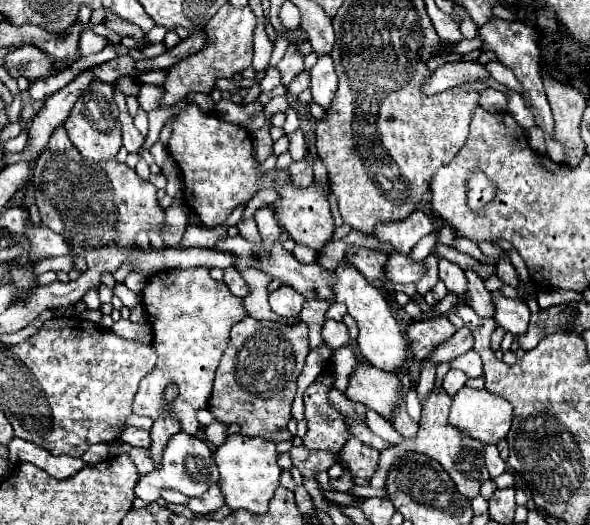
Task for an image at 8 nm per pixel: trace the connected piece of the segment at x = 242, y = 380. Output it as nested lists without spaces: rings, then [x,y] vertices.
[[[244,318],[240,324],[232,326],[230,341],[220,364],[216,370],[214,392],[208,402],[208,410],[216,416],[216,420],[224,424],[240,424],[244,436],[264,436],[268,440],[280,442],[290,436],[288,422],[290,422],[290,408],[296,396],[296,380],[302,372],[304,358],[310,352],[308,342],[308,326],[304,322],[298,324],[280,324],[268,320],[254,320]]]

